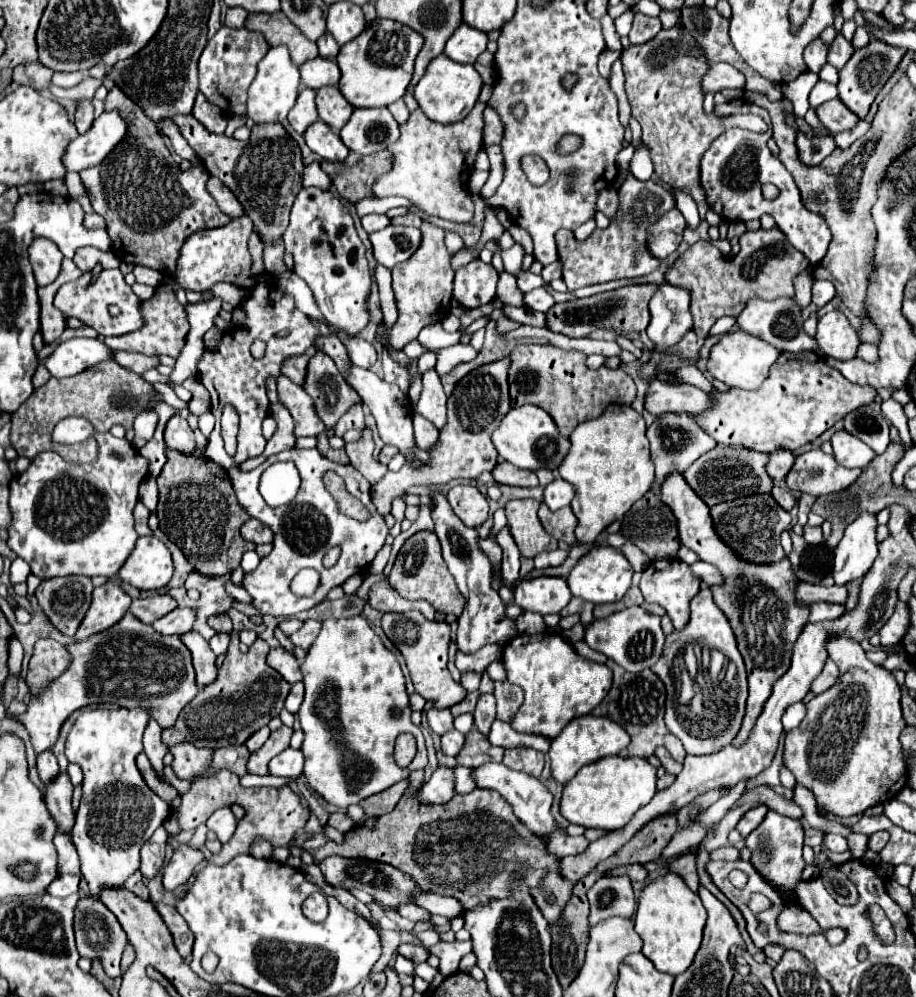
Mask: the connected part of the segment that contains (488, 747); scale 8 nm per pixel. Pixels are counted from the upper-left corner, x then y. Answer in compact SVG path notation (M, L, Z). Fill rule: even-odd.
M476 728L466 734L466 746L456 756L460 766L482 766L486 762L502 762L504 748L496 748Z

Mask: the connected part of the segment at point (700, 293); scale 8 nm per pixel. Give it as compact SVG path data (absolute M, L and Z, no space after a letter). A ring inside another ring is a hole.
M756 230L756 232L744 232L740 236L740 252L734 258L724 258L716 246L712 246L710 242L696 242L692 244L684 254L678 256L678 260L674 264L670 264L664 272L664 278L668 284L684 288L690 292L690 312L694 316L694 332L700 338L706 338L710 328L714 326L714 322L722 316L738 316L742 306L750 300L750 298L762 298L762 300L774 300L780 296L794 296L794 278L806 270L810 266L808 258L798 252L794 246L790 246L790 242L786 242L786 236L778 230Z

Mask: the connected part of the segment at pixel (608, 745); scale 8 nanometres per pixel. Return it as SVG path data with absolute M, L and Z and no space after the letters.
M580 716L580 718L574 718L558 738L552 740L552 746L550 746L550 768L552 768L552 776L560 782L560 784L566 784L570 782L576 772L590 764L590 762L596 762L604 756L610 756L610 754L618 754L620 750L624 750L626 746L630 744L630 736L626 734L626 730L622 730L622 726L618 726L614 720L610 718L598 718L598 716Z

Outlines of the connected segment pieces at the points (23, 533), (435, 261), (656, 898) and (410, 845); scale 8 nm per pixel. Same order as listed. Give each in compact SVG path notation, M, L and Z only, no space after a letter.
M110 432L98 434L98 460L92 464L72 464L72 462L66 462L64 458L60 458L56 452L40 452L36 458L32 458L32 464L22 474L12 478L12 482L10 482L10 514L12 514L12 522L8 526L10 550L16 552L22 560L26 560L32 568L32 574L42 578L42 580L58 578L58 576L78 576L78 574L88 576L88 578L94 578L94 576L112 578L112 576L116 576L118 570L122 568L122 564L126 562L126 558L130 556L130 552L134 550L134 544L138 538L138 534L134 530L132 510L138 502L138 486L146 478L146 474L148 474L148 460L140 456L140 452L132 446L132 442L128 442L126 438L114 438Z
M424 222L420 226L420 232L422 232L420 248L412 254L410 260L392 268L392 288L398 304L398 320L386 336L398 350L404 348L410 340L414 340L424 326L434 324L436 320L440 322L444 316L450 314L454 270L450 264L452 254L444 246L444 230Z
M664 874L652 880L640 894L638 910L634 916L636 932L644 940L642 954L654 962L660 972L668 972L672 976L684 972L702 942L702 928L706 924L706 910L698 894L694 894L678 874Z
M496 790L458 794L450 802L434 806L418 804L416 798L410 798L406 792L390 814L378 818L374 830L356 828L346 834L342 844L330 840L318 850L310 850L314 864L334 854L390 864L414 878L422 892L452 896L464 910L486 906L492 898L508 898L516 874L516 878L530 888L530 896L548 924L560 920L576 884L560 874L562 858L548 852L546 840L532 834L514 816L512 806Z

